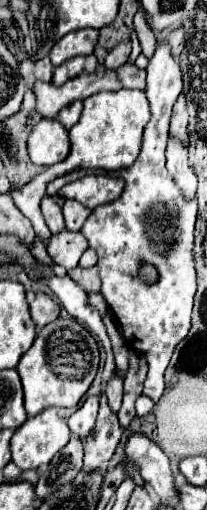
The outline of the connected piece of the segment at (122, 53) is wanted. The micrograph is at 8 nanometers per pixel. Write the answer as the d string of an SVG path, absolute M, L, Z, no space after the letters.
M123 42L123 44L115 46L115 48L109 52L109 56L105 58L105 64L103 64L103 66L105 66L107 70L117 70L119 66L123 66L123 64L127 62L129 54L131 54L131 42Z

